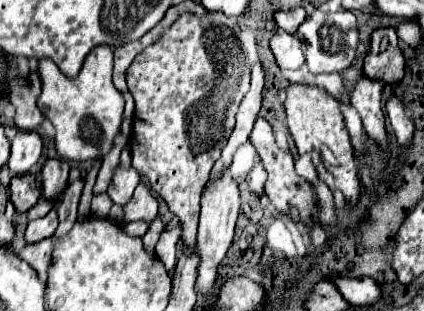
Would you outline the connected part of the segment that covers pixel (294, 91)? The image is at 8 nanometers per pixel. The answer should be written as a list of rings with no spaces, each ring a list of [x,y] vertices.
[[[290,83],[284,91],[286,91],[284,107],[286,107],[286,115],[288,115],[288,131],[296,143],[298,153],[300,155],[310,153],[312,163],[318,171],[318,177],[330,189],[340,189],[344,193],[346,201],[356,203],[358,195],[360,195],[360,179],[358,179],[358,169],[356,169],[354,155],[352,155],[354,149],[350,143],[350,135],[346,131],[338,101],[316,85]]]

